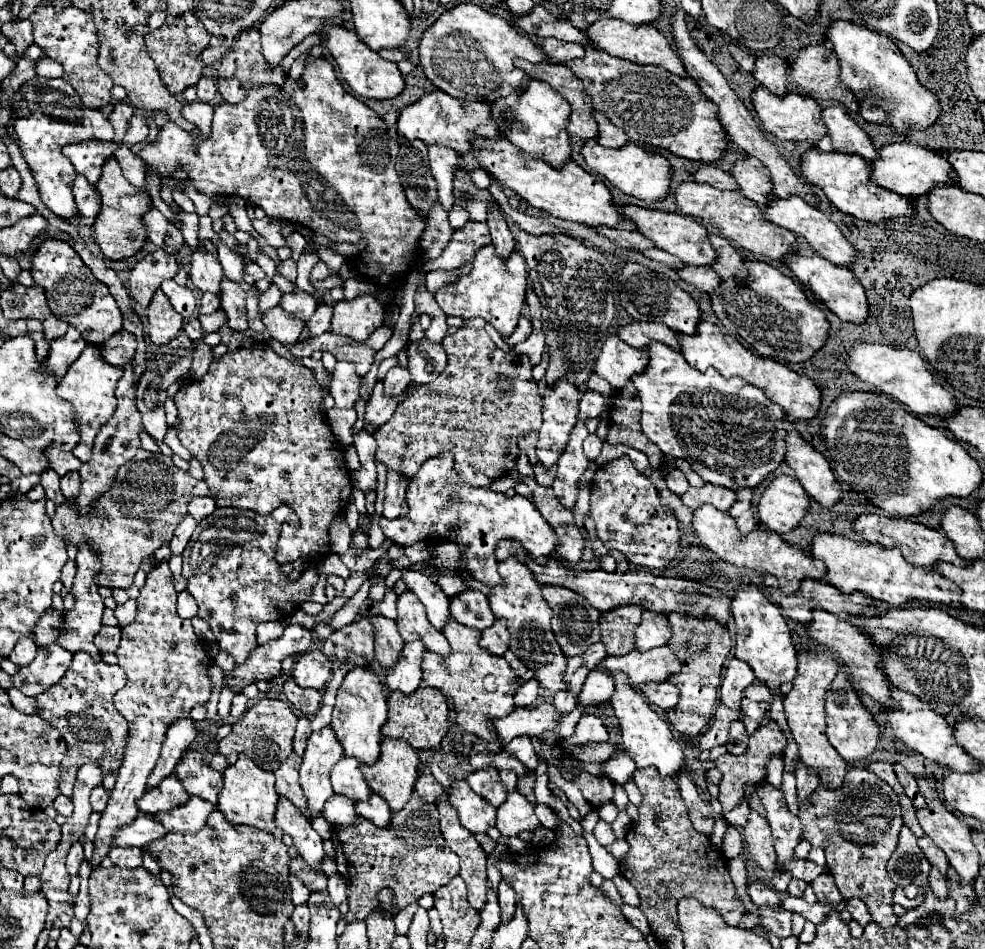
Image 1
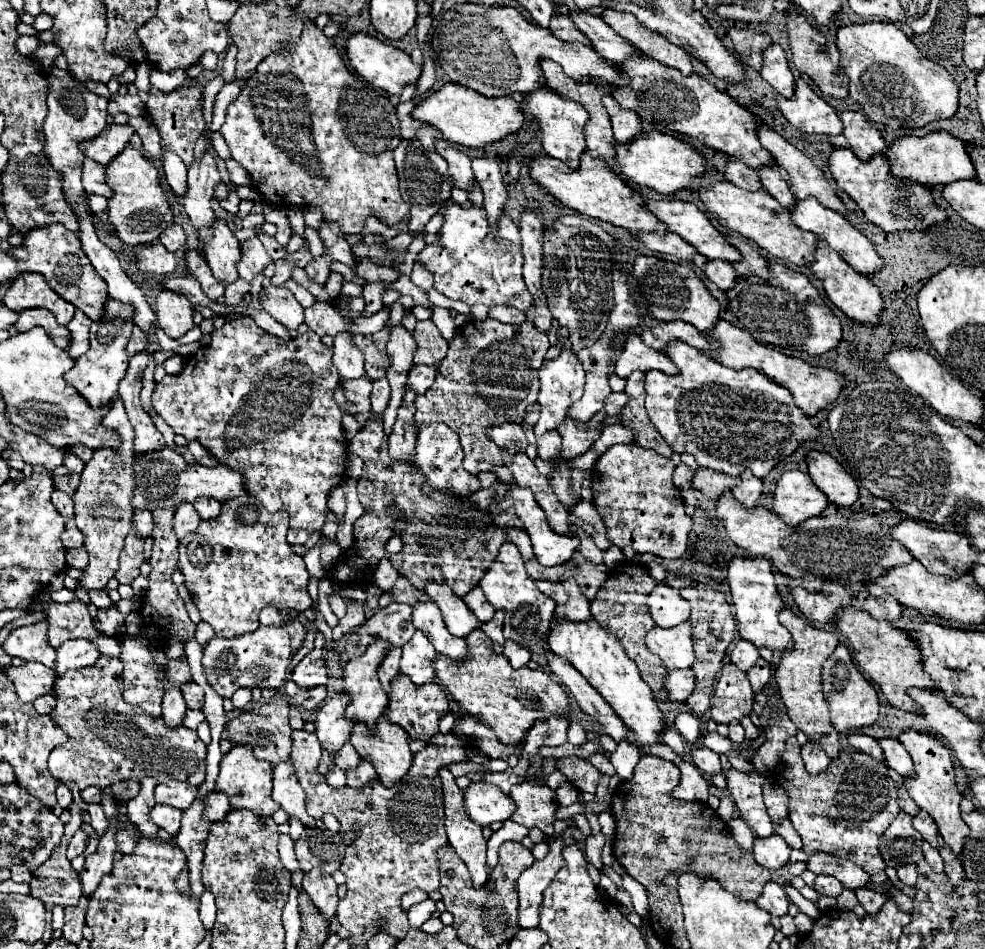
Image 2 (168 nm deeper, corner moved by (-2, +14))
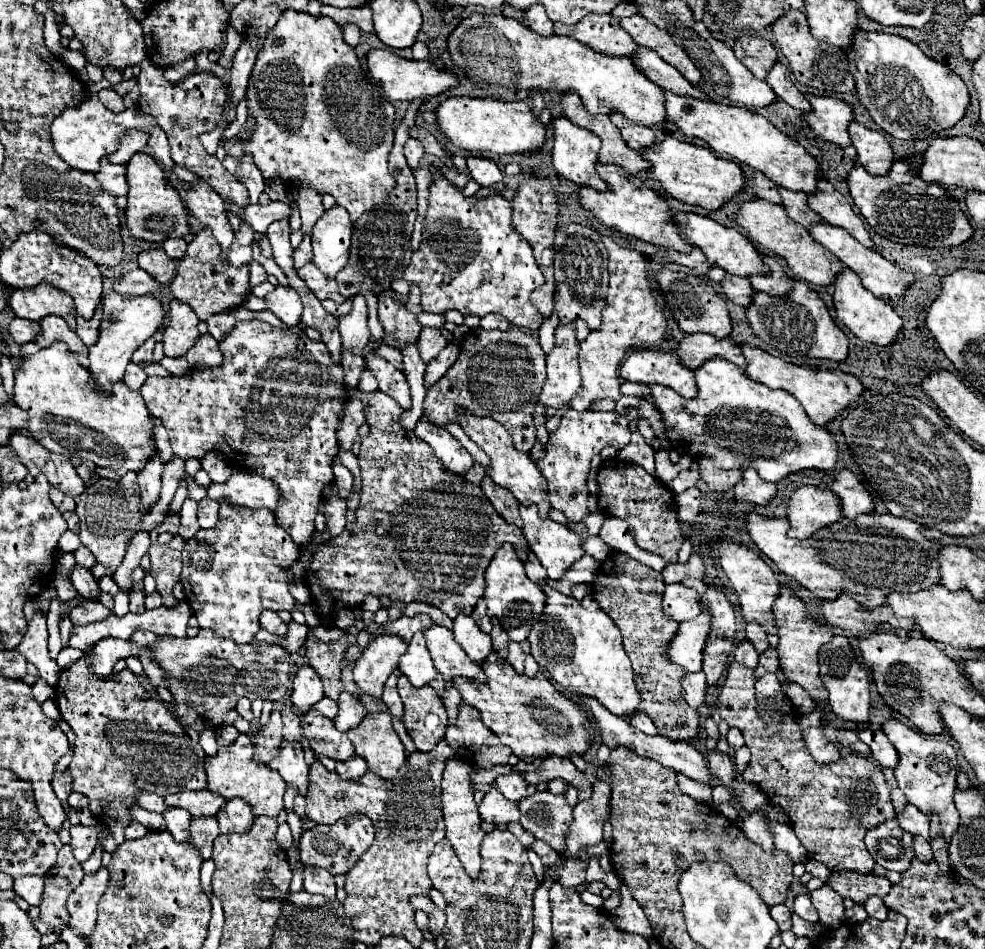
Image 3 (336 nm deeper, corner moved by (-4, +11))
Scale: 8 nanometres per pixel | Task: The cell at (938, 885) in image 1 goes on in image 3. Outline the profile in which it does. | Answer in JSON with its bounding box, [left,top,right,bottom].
[913,836,933,862]

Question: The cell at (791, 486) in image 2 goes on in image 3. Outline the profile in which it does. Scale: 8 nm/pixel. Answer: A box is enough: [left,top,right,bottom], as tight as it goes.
[787,486,843,538]

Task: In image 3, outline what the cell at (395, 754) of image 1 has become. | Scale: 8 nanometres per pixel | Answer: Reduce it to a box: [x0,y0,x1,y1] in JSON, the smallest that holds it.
[347,712,407,778]

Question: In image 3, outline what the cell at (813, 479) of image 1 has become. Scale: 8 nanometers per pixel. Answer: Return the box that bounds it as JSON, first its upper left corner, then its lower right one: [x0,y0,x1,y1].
[831,470,875,520]

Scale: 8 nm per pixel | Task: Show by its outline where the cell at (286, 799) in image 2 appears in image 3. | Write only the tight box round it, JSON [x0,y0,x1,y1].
[269,742,309,794]

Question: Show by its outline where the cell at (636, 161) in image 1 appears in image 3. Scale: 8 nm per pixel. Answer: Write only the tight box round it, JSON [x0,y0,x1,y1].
[643,136,745,212]

